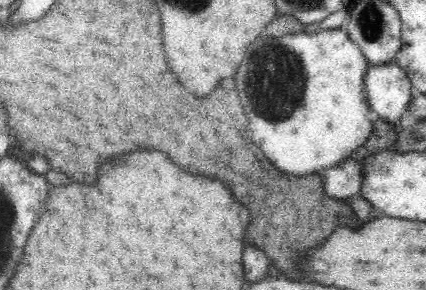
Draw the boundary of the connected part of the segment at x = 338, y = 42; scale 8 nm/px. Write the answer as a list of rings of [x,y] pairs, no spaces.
[[[320,28],[311,34],[302,31],[280,37],[266,36],[264,34],[258,36],[258,39],[255,39],[252,45],[249,45],[248,49],[246,49],[246,57],[244,57],[244,61],[240,63],[238,73],[236,73],[236,89],[238,89],[240,101],[242,101],[242,105],[244,105],[246,117],[250,119],[250,127],[248,127],[249,140],[262,150],[264,156],[266,156],[278,170],[292,173],[292,175],[306,175],[306,173],[316,173],[316,171],[322,173],[326,168],[335,166],[341,161],[350,158],[352,151],[358,149],[358,147],[370,137],[370,133],[372,133],[373,130],[374,122],[368,119],[369,105],[367,104],[366,94],[364,93],[365,87],[363,87],[363,79],[368,66],[369,63],[366,61],[366,58],[364,58],[362,50],[350,40],[346,28],[329,30]]]

